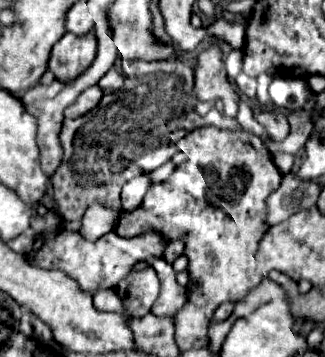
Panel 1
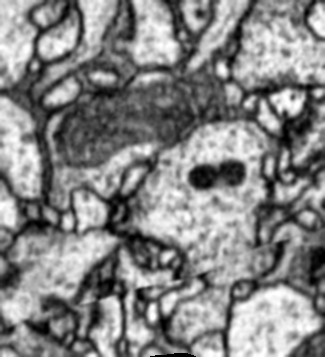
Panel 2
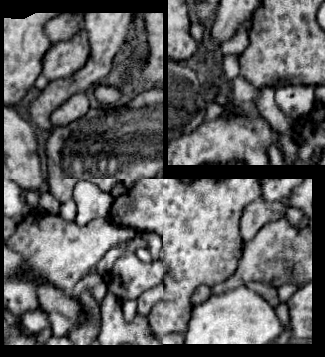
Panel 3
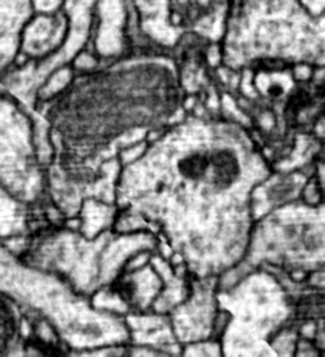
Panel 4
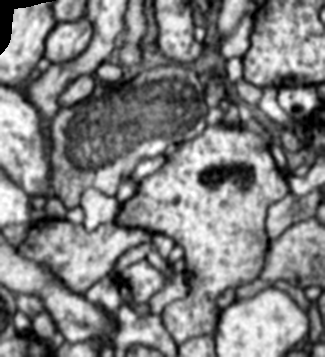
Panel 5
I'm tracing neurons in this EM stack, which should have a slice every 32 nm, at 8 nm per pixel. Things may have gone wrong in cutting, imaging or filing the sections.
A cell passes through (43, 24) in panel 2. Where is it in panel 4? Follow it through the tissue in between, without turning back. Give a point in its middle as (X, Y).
(49, 0)

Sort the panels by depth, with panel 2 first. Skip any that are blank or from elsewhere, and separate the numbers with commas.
2, 3, 5, 4, 1

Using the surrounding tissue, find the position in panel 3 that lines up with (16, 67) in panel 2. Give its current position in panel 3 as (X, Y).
(23, 81)

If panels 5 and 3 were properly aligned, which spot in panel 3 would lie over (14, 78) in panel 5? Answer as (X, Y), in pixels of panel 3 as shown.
(10, 96)

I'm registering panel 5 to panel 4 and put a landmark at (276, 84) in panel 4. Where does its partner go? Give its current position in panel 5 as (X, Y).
(298, 102)

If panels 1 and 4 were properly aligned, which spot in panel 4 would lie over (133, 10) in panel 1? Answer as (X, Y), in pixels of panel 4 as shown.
(113, 7)

